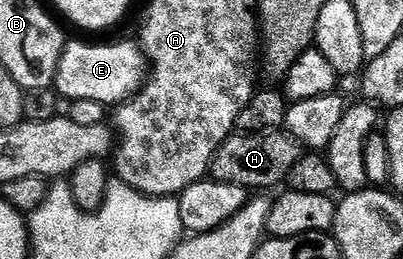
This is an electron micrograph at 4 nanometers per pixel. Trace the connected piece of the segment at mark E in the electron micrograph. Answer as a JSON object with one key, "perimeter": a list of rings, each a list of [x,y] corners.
{"perimeter":[[[67,41],[66,47],[62,49],[60,64],[56,68],[53,89],[59,90],[66,100],[96,100],[107,108],[117,107],[128,101],[142,89],[148,78],[148,63],[145,55],[137,45],[130,42],[106,42],[103,46],[89,46],[86,42]]]}

